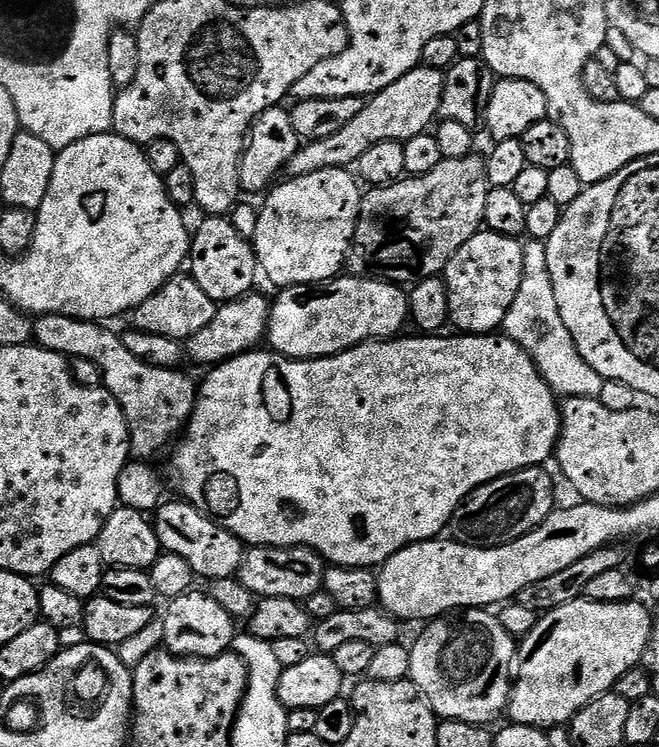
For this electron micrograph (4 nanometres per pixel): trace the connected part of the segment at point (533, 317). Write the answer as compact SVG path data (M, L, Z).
M529 239L524 244L522 278L524 281L518 290L518 298L514 298L514 306L510 306L503 322L503 335L528 352L529 358L536 363L536 369L540 371L540 377L550 385L557 397L599 398L605 379L584 361L582 354L578 354L574 338L570 338L570 330L566 330L566 322L562 322L562 314L558 314L558 302L554 298L554 282L550 282L550 270L546 266L546 250L541 241Z

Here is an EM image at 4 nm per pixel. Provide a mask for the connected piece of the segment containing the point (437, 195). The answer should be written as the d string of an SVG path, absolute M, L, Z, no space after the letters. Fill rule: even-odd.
M479 154L444 160L438 166L434 166L434 170L430 170L430 174L408 176L403 180L396 181L395 184L387 184L385 188L369 187L360 198L360 213L356 219L356 229L354 230L354 238L350 249L351 259L353 261L356 259L355 275L361 278L382 280L397 286L408 286L417 280L440 276L444 267L450 262L450 258L454 258L454 254L458 254L458 250L462 250L462 246L466 246L466 242L470 242L470 238L474 238L474 234L484 228L484 211L486 210L489 187L488 166L485 157L483 155L479 156Z

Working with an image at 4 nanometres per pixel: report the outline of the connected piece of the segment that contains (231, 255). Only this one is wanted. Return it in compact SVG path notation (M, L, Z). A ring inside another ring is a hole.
M208 216L200 224L200 229L195 229L190 240L190 275L210 294L210 298L217 302L239 300L241 296L247 296L253 291L252 283L258 280L258 265L253 245L244 240L228 218L222 216Z

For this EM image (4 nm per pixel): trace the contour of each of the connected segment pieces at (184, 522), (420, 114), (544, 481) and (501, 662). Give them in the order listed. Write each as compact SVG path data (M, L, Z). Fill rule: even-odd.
M187 502L180 504L161 503L155 509L152 529L156 531L161 549L183 558L197 577L205 576L205 581L236 576L242 566L245 545L234 534L230 534L211 516L203 516L195 506Z
M418 66L402 74L402 78L398 78L398 82L390 82L386 90L367 97L362 111L347 126L342 126L338 134L301 143L294 158L290 158L287 175L304 177L327 168L348 168L355 165L356 160L362 158L366 150L370 150L370 146L378 146L378 142L403 142L415 136L425 135L440 116L443 89L443 71Z
M544 466L523 468L520 472L511 472L502 478L482 485L481 488L475 488L452 515L452 520L446 529L447 535L458 543L471 548L501 548L510 542L518 542L518 538L522 538L538 526L542 526L542 522L546 522L548 515L557 507L556 488L552 485L552 476L547 472L548 470Z
M484 610L469 611L465 615L468 617L453 628L444 624L448 622L429 623L425 627L428 629L410 644L409 677L440 720L461 720L471 724L492 726L499 716L503 717L507 713L508 700L512 697L514 665L517 663L517 641L510 634L506 634L506 630L495 615L488 615L492 614Z

